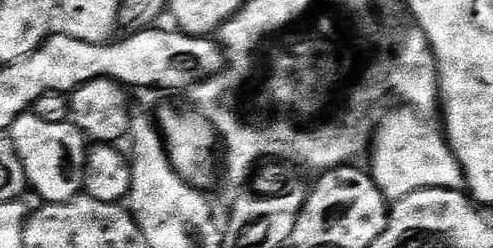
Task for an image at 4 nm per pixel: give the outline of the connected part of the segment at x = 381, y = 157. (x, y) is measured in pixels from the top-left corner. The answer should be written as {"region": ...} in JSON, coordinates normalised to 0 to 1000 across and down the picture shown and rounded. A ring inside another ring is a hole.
{"region":[[[797,431],[753,536],[757,734],[791,819],[815,810],[826,786],[860,762],[943,762],[935,661],[911,601],[897,524],[868,504],[864,476],[830,435]]]}

